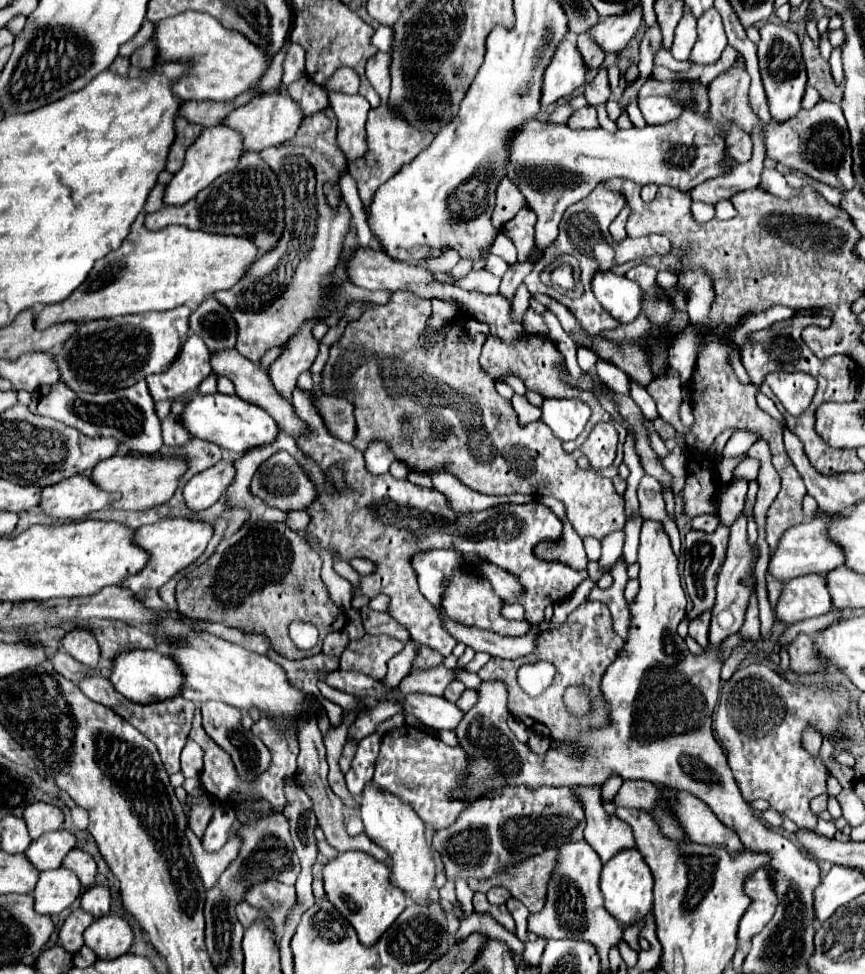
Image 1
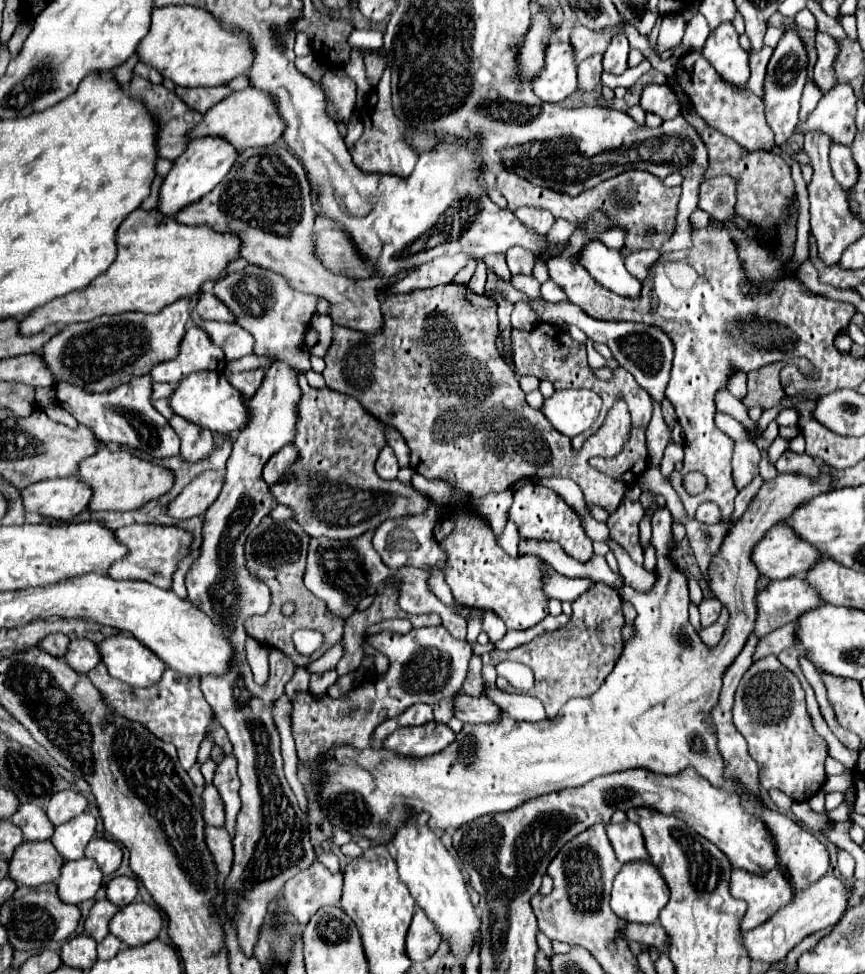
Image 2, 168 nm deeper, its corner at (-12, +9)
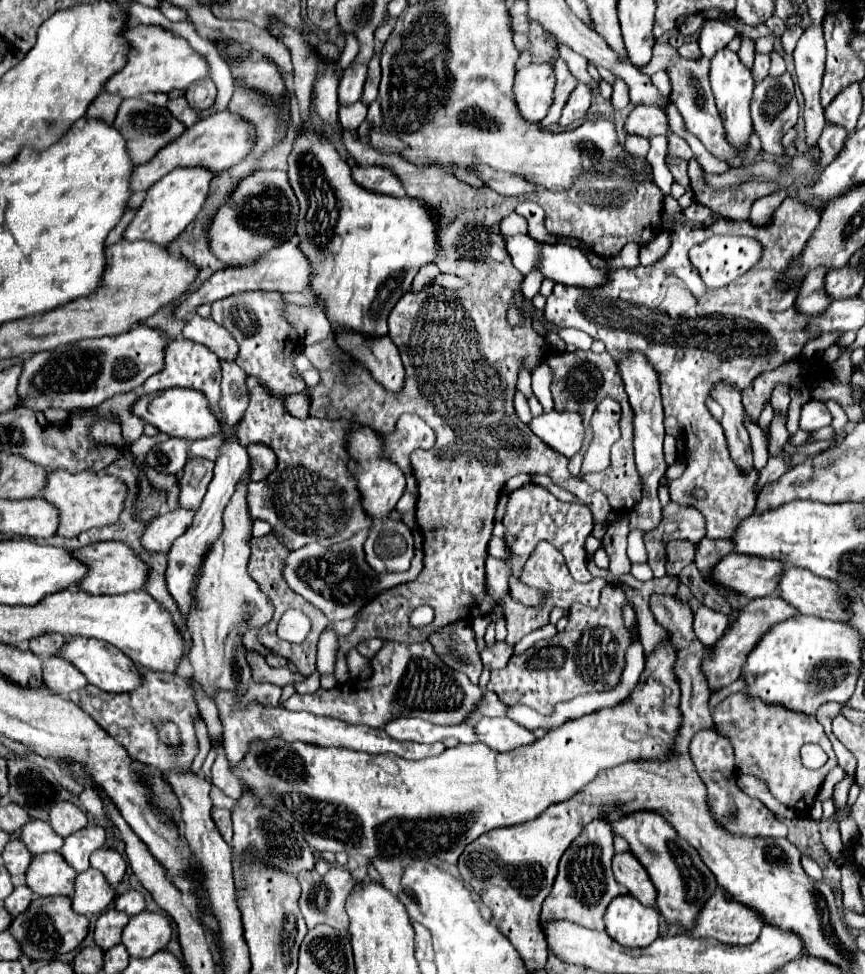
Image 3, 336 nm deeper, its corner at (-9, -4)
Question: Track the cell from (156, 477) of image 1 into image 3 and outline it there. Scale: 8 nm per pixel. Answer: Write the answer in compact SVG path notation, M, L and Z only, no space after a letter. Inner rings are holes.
M55 470L51 472L43 494L43 498L47 498L51 504L59 508L61 524L57 532L65 538L73 538L89 528L97 528L97 526L101 528L117 522L123 512L125 496L127 496L127 486L121 478L111 476L107 472L93 472L93 470L81 470L81 472Z

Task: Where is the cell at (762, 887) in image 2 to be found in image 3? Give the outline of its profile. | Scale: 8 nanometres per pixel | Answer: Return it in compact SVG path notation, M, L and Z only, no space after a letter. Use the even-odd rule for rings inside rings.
M717 892L703 906L691 934L695 938L715 938L725 944L751 944L757 940L765 918L755 908L737 900L727 900L725 892Z

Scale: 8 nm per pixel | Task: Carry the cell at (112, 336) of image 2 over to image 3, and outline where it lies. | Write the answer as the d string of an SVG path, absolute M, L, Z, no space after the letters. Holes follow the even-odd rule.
M137 324L129 332L117 336L85 338L33 354L25 360L23 374L19 378L19 404L29 406L31 410L97 408L117 394L125 394L143 386L149 376L163 370L165 346L167 334L163 330Z

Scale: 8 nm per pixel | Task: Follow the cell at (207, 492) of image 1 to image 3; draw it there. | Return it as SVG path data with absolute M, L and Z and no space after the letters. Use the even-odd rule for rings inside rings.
M183 508L155 516L143 534L143 546L151 552L167 552L175 538L185 534L185 530L191 526L193 516L195 510Z

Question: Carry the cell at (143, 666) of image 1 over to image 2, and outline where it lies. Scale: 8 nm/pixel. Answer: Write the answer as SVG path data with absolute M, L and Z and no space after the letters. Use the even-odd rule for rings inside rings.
M130 635L106 637L98 647L100 659L114 679L120 679L132 687L150 687L164 673L166 665L150 649L144 649L140 641Z

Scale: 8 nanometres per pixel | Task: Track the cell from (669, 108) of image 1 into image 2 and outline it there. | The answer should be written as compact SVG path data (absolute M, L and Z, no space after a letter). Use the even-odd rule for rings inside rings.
M648 85L648 87L644 87L640 107L644 111L660 115L664 121L672 119L680 113L674 91L668 85Z

